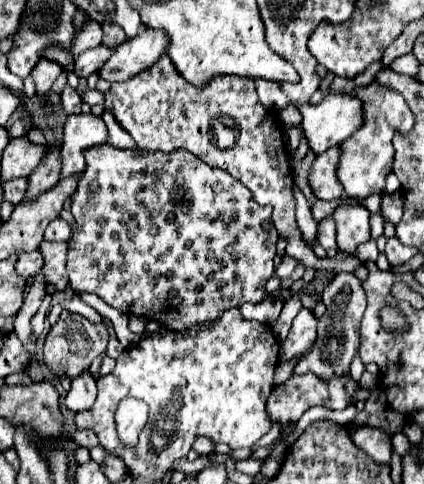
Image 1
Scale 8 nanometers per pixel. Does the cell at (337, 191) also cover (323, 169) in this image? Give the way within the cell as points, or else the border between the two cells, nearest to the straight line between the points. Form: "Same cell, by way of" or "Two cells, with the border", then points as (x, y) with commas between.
Same cell, by way of (324, 179)

